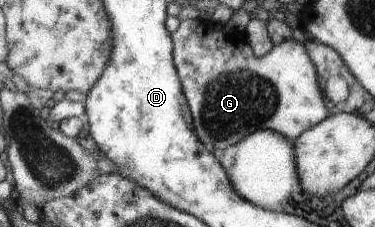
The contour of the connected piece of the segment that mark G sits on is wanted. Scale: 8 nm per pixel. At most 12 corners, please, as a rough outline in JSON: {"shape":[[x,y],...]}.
{"shape":[[181,20],[173,61],[213,153],[258,130],[296,141],[331,115],[291,39],[257,58]]}

